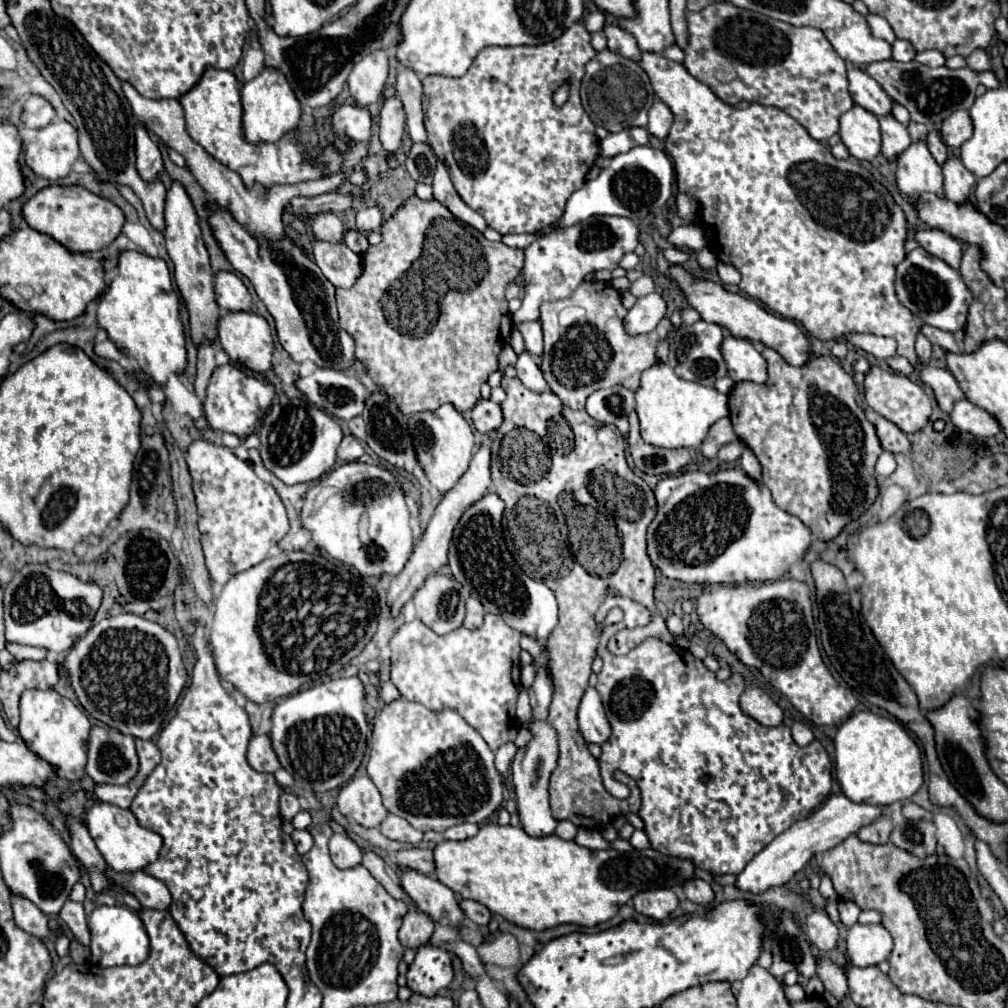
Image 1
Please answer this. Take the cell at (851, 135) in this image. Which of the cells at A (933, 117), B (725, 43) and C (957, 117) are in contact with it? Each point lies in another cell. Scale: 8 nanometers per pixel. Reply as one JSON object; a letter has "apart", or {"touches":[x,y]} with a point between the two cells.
{"A":"apart","B":{"touches":[841,115]},"C":"apart"}

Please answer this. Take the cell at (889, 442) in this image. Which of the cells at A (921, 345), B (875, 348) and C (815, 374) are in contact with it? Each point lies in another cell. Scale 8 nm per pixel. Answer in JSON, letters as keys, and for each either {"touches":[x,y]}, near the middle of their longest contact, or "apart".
{"A":"apart","B":"apart","C":{"touches":[877,437]}}

